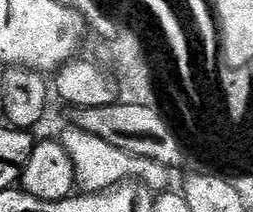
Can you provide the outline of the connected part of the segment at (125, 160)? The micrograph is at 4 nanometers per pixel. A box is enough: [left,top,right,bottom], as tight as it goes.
[60,125,171,194]

